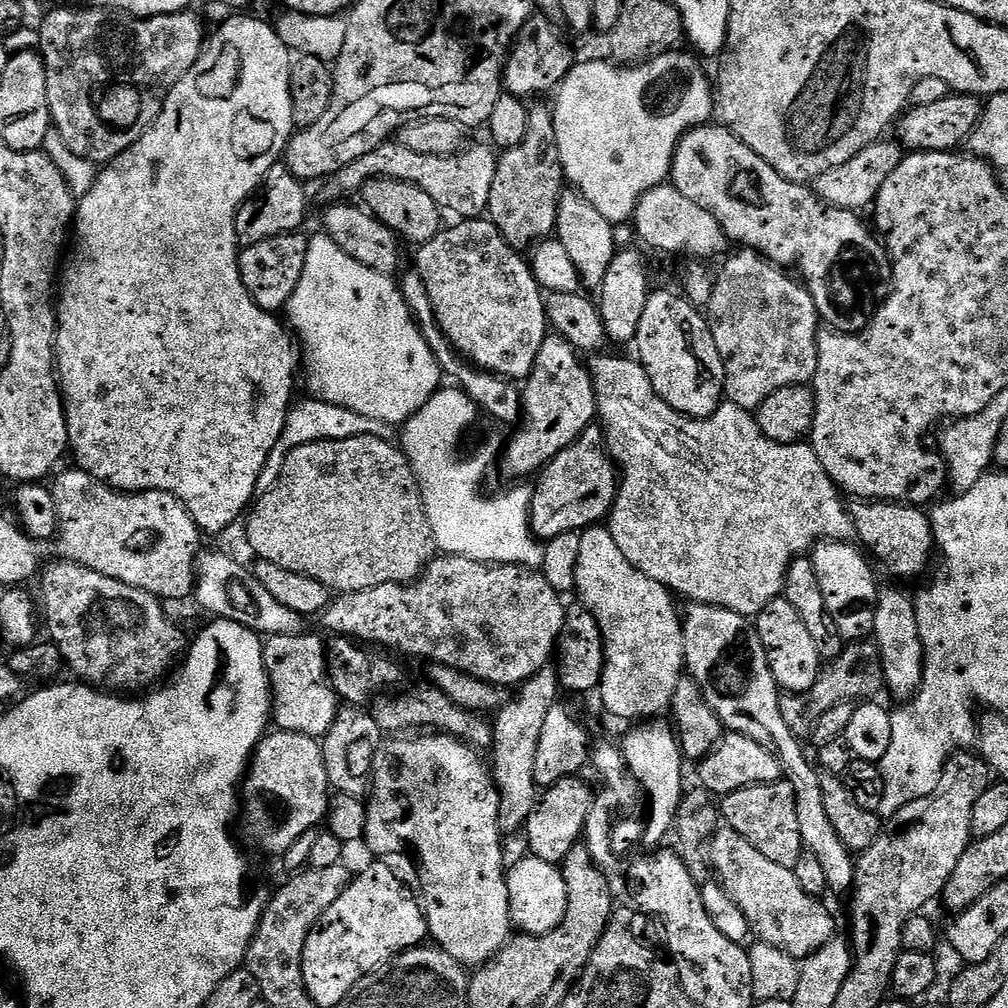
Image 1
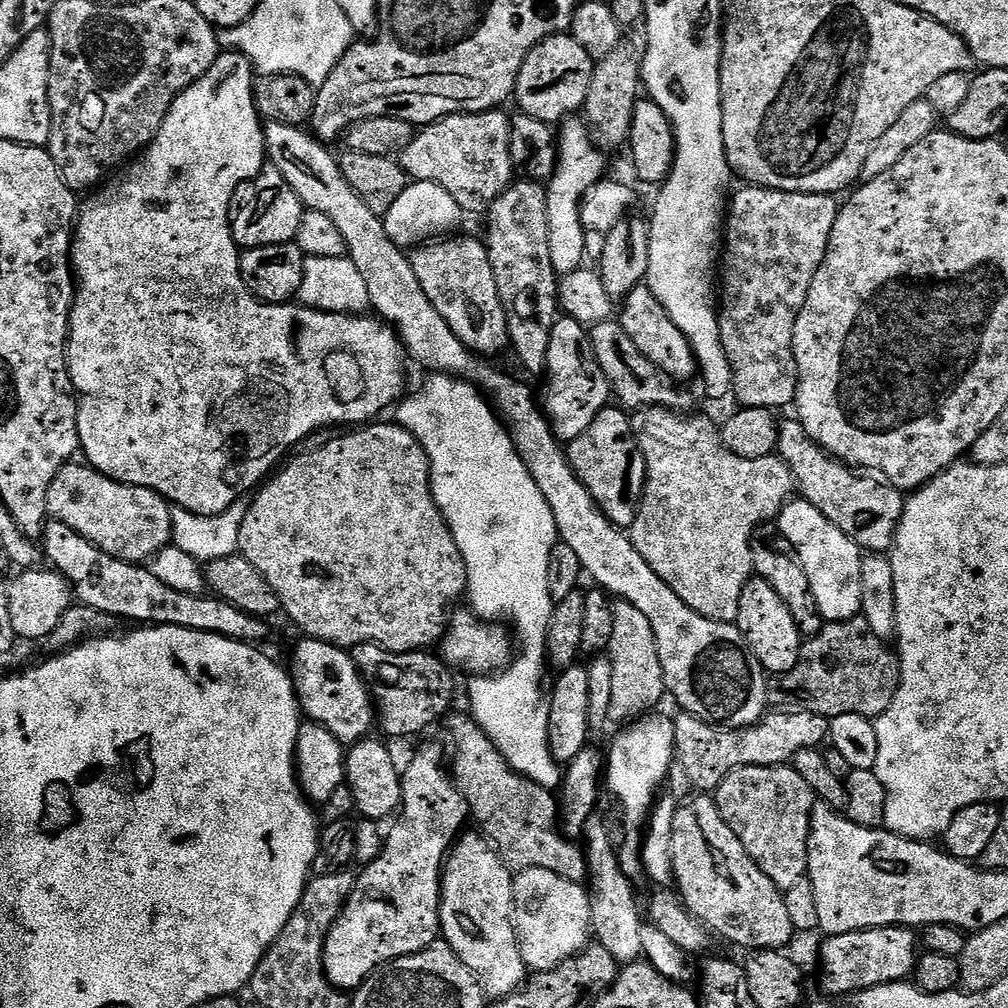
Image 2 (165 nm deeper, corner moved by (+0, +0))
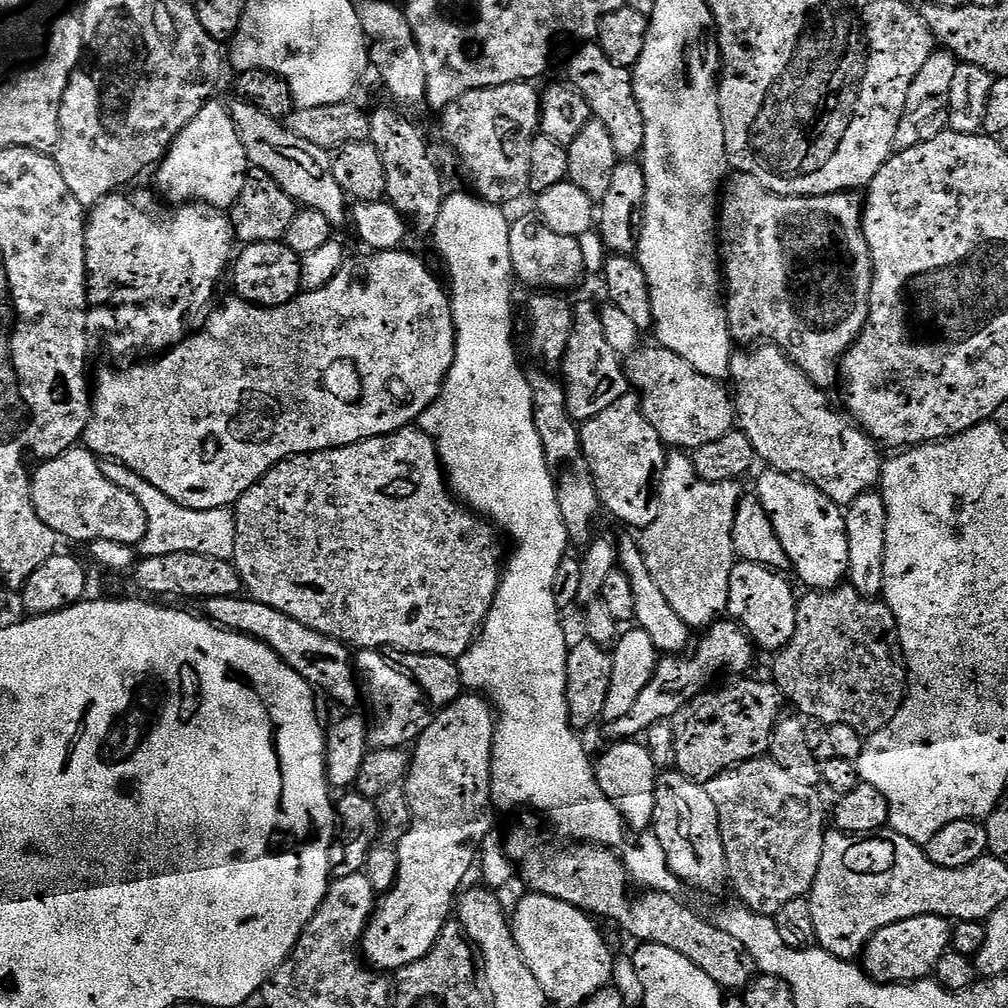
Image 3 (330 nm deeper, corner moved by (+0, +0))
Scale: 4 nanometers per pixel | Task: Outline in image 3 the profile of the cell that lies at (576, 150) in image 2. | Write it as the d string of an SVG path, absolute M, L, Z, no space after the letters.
M512 224L510 230L510 262L515 279L520 280L528 290L564 290L560 288L572 288L579 282L580 276L585 275L584 263L582 262L582 250L579 239L563 237L562 234L554 233L552 229L535 224Z

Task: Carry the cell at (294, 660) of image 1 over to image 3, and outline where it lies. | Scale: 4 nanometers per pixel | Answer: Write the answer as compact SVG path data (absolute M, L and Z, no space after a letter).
M360 650L354 656L359 679L366 685L366 704L368 700L372 707L373 720L370 720L368 729L368 747L407 749L415 745L417 738L424 733L424 728L430 726L434 709L424 697L418 682L384 656L387 655L380 650Z

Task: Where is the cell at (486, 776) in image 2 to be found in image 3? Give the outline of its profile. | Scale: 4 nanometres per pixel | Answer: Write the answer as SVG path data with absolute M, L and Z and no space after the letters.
M526 833L513 834L510 856L518 864L520 860L518 876L524 879L524 888L529 893L569 903L592 918L601 916L604 920L613 920L616 923L613 925L620 932L632 935L640 944L670 947L675 953L694 962L717 986L729 993L739 993L756 980L758 969L754 958L750 958L750 950L746 950L738 938L726 934L726 930L719 928L711 919L703 920L687 908L677 895L644 890L639 893L640 900L632 900L628 893L628 869L624 867L623 859L612 853L615 851L611 847L591 842L568 847L572 848L532 848L532 840Z

